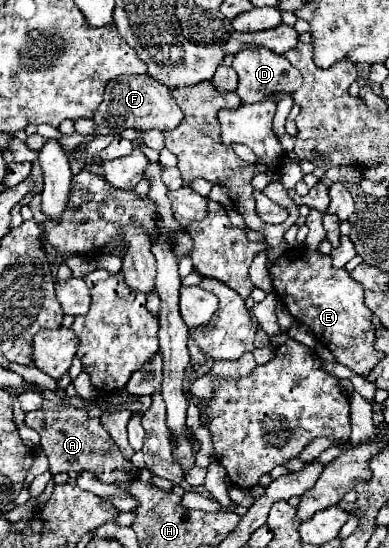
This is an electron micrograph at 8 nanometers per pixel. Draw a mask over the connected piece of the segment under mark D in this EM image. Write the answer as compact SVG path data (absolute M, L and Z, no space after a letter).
M246 47L242 51L238 51L232 57L232 67L238 73L238 97L242 97L244 103L254 103L254 101L262 101L262 99L274 99L280 101L284 95L292 95L300 85L302 85L302 75L290 67L290 63L286 63L284 55L278 55L266 47Z

